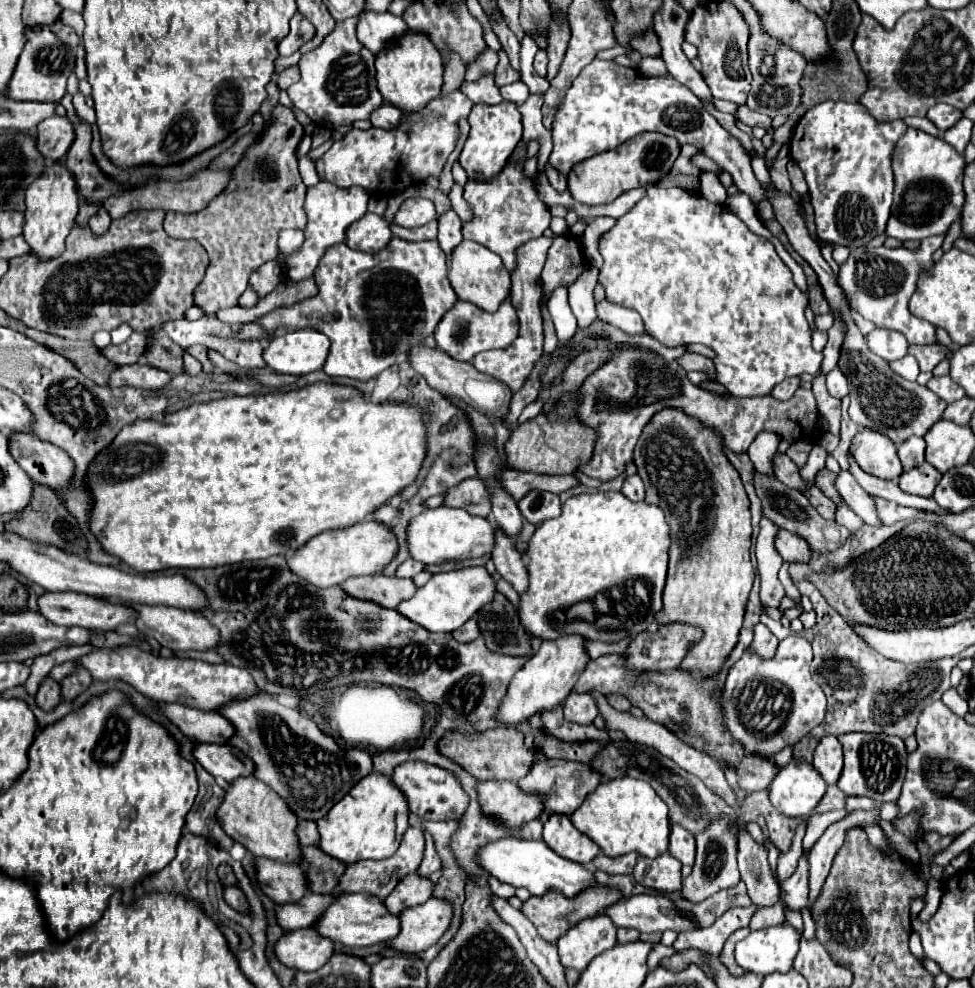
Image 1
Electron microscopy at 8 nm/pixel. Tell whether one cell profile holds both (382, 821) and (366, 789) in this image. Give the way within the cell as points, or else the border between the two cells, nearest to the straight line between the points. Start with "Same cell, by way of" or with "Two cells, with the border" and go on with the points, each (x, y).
Same cell, by way of (379, 822)

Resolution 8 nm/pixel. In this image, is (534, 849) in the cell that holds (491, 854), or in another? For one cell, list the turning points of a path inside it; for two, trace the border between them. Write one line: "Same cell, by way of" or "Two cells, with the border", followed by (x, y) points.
Same cell, by way of (497, 856)

